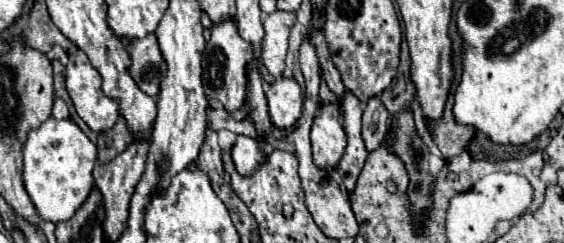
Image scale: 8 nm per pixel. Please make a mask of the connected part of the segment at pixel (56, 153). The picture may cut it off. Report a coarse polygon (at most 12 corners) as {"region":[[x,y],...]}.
{"region":[[49,117],[23,145],[37,213],[71,219],[95,183],[97,147]]}

